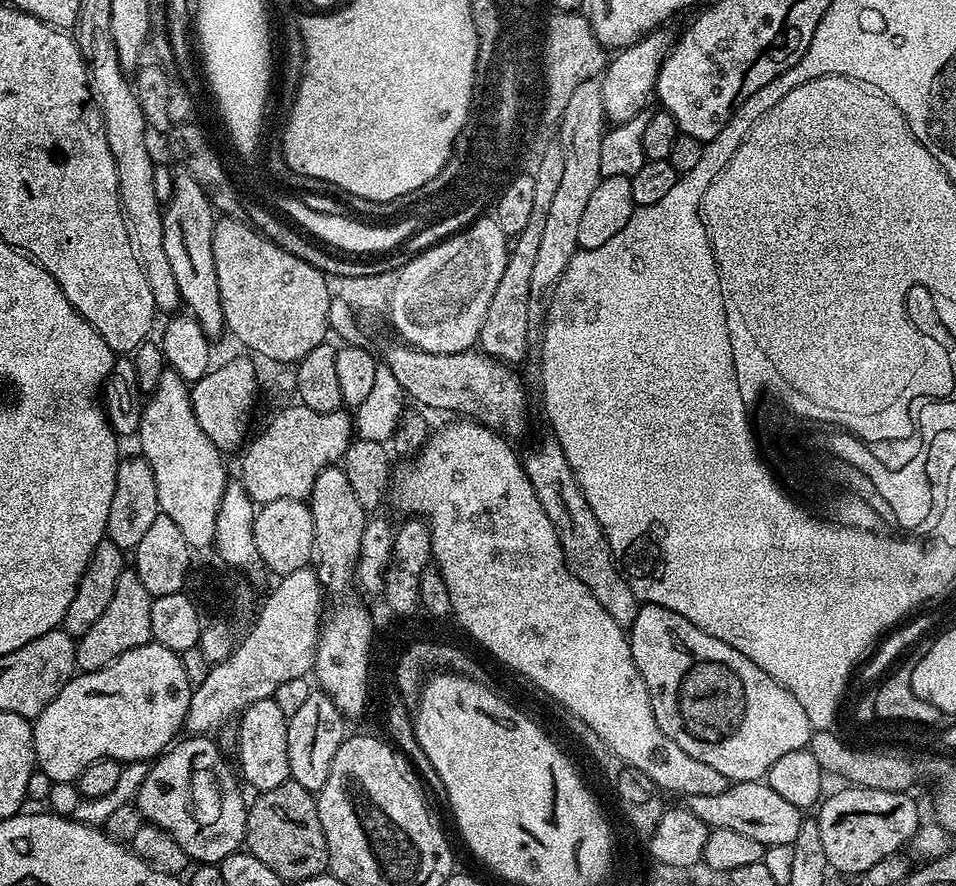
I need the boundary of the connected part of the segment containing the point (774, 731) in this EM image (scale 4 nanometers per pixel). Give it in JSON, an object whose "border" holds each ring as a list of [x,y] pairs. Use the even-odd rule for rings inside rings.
{"border":[[[641,603],[627,637],[632,657],[638,666],[638,674],[642,674],[642,682],[646,682],[646,690],[650,694],[650,706],[654,710],[654,718],[658,722],[658,726],[671,740],[678,742],[678,746],[682,746],[682,750],[686,750],[686,754],[690,754],[690,758],[698,758],[698,762],[706,762],[706,766],[718,770],[718,774],[725,776],[729,782],[764,780],[770,766],[774,766],[774,762],[778,762],[778,758],[782,758],[782,754],[790,754],[794,750],[808,748],[811,745],[814,729],[810,726],[810,718],[806,718],[806,710],[802,710],[802,706],[798,703],[798,698],[794,698],[794,694],[790,694],[790,690],[783,688],[777,680],[770,678],[770,674],[766,674],[766,670],[754,666],[754,662],[750,662],[750,658],[746,658],[746,654],[738,654],[738,650],[734,650],[734,646],[706,634],[701,628],[694,626],[694,622],[682,618],[682,614],[674,614],[674,610],[666,610],[662,606]]]}

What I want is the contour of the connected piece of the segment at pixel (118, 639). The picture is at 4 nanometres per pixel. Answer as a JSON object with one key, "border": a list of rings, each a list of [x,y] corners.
{"border":[[[126,570],[114,585],[114,595],[110,598],[105,612],[98,617],[98,622],[86,630],[76,640],[76,667],[80,672],[102,670],[114,658],[126,654],[126,650],[134,650],[138,646],[153,643],[150,630],[150,606],[153,597],[142,586],[142,578],[138,578],[135,570]]]}

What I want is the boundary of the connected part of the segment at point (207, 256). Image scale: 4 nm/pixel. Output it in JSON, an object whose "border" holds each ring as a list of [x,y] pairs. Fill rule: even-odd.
{"border":[[[183,170],[175,173],[172,182],[172,199],[167,201],[162,230],[162,246],[166,246],[166,258],[174,269],[174,279],[178,282],[178,294],[183,307],[193,320],[202,326],[209,338],[216,338],[225,331],[222,314],[222,294],[218,294],[218,270],[214,270],[214,242],[212,231],[218,223],[217,213],[208,196],[198,186],[190,173]]]}

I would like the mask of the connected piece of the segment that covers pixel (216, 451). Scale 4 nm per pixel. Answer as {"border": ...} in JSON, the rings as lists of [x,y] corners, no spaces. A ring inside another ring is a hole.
{"border":[[[165,370],[162,378],[158,378],[158,386],[144,400],[138,439],[139,455],[150,462],[150,470],[154,470],[161,513],[177,524],[189,548],[209,547],[214,538],[218,506],[230,473],[224,469],[225,457],[220,449],[206,438],[206,434],[202,434],[202,426],[198,426],[198,418],[194,418],[192,393],[185,377]]]}

